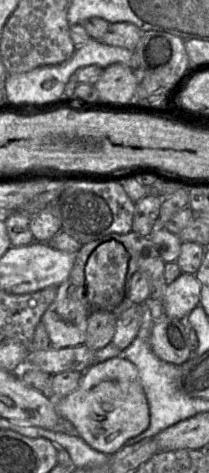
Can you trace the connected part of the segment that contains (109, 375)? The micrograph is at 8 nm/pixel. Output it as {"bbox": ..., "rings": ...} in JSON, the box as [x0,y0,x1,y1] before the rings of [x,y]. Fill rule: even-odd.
{"bbox":[54,355,150,455],"rings":[[[123,355],[94,363],[84,372],[77,389],[54,400],[58,414],[72,426],[76,435],[92,449],[107,455],[122,449],[129,439],[144,432],[150,423],[149,405],[137,367]]]}

